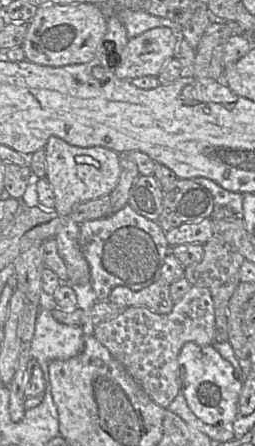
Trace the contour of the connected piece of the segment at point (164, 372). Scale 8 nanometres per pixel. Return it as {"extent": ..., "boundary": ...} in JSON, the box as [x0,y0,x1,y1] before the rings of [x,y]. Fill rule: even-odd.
{"extent":[91,285,215,409],"boundary":[[[192,285],[186,294],[174,303],[169,314],[157,314],[144,307],[125,308],[118,316],[96,325],[91,335],[108,349],[156,404],[166,409],[182,390],[182,371],[178,356],[183,345],[193,342],[208,346],[215,342],[215,310],[211,293],[205,287]]]}

